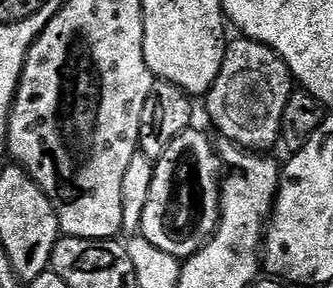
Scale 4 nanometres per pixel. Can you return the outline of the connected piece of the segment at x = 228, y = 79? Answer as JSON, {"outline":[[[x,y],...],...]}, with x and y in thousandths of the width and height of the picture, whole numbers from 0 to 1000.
{"outline":[[[712,132],[682,146],[661,253],[613,333],[619,385],[676,493],[754,531],[799,531],[847,465],[853,365],[865,365],[877,264],[865,226],[805,156]]]}

